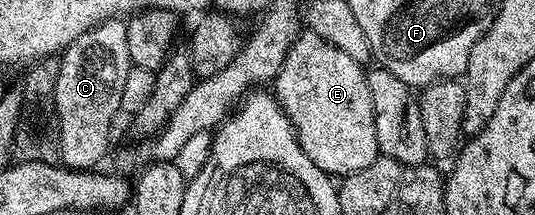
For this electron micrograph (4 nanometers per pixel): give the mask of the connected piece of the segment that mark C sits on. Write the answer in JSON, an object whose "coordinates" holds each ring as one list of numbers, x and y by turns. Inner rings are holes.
{"coordinates":[[113,18,94,26,65,48,59,83,60,112,63,116,63,139,59,163,73,170,92,170,104,160,112,140,112,123,120,112,126,74,133,64,127,45,127,23]]}

